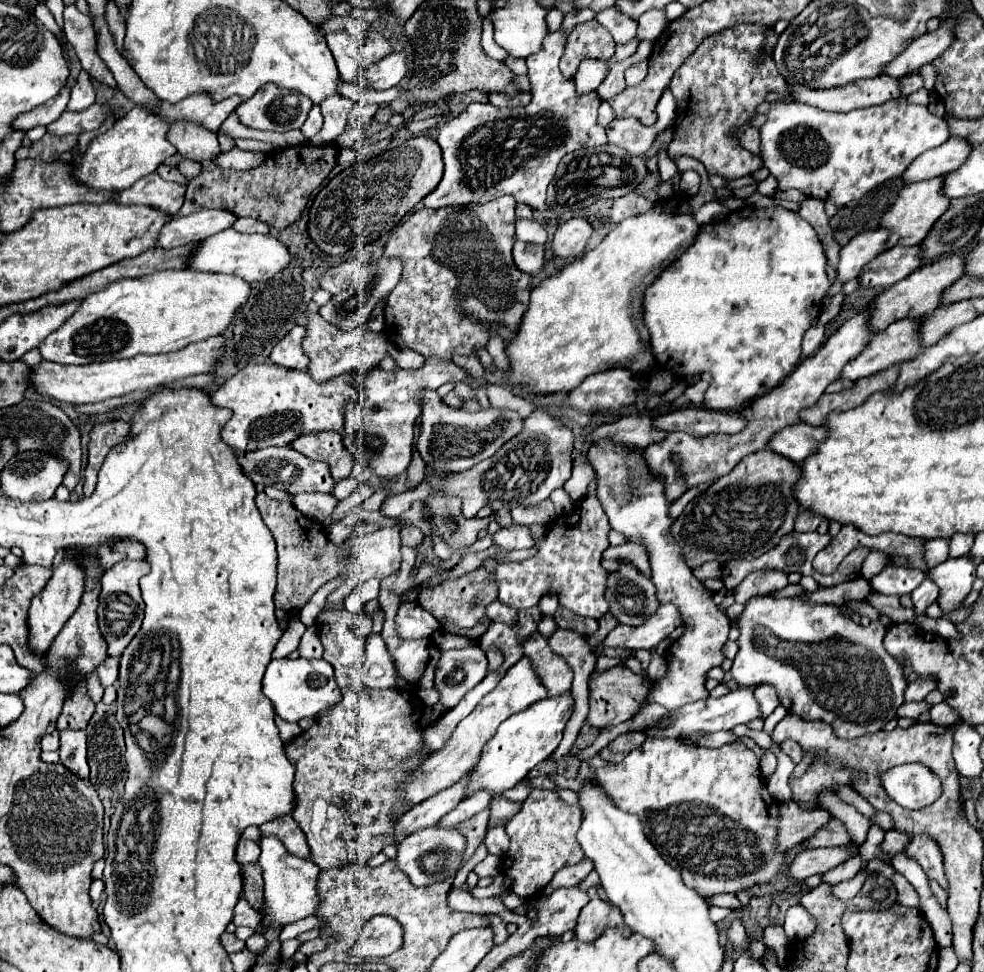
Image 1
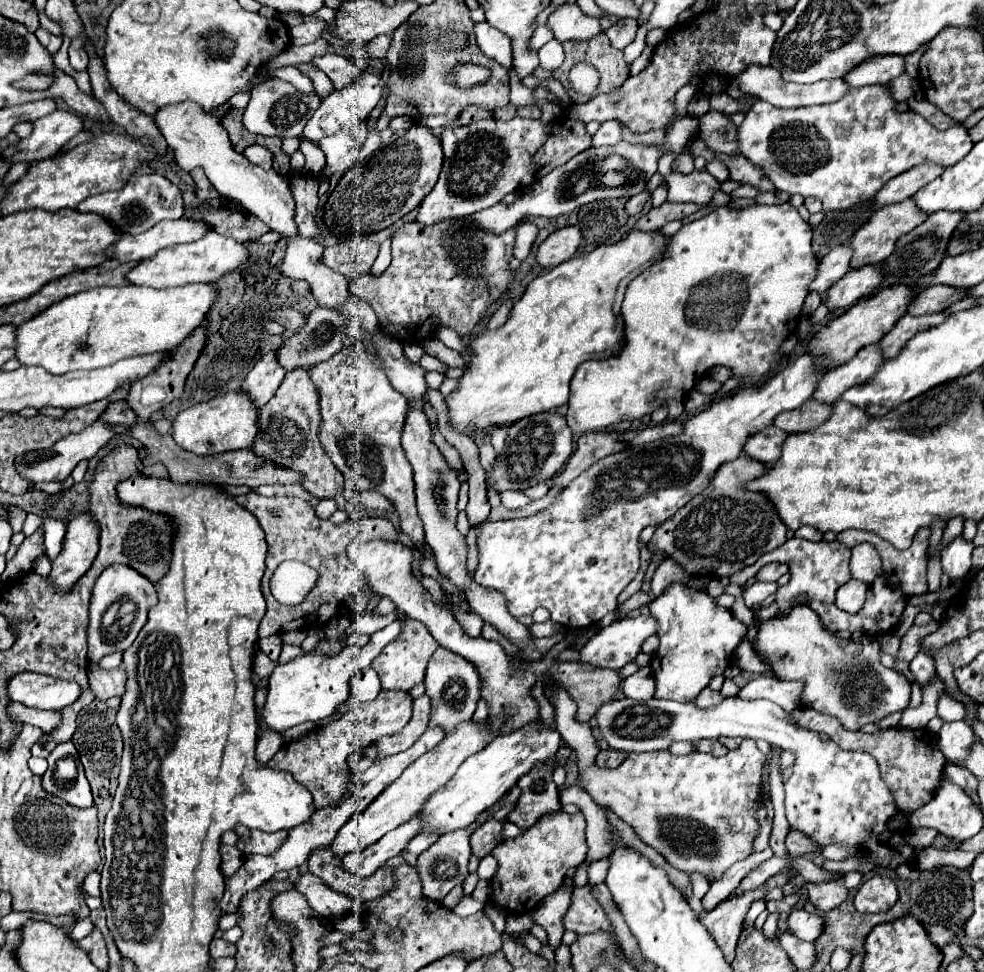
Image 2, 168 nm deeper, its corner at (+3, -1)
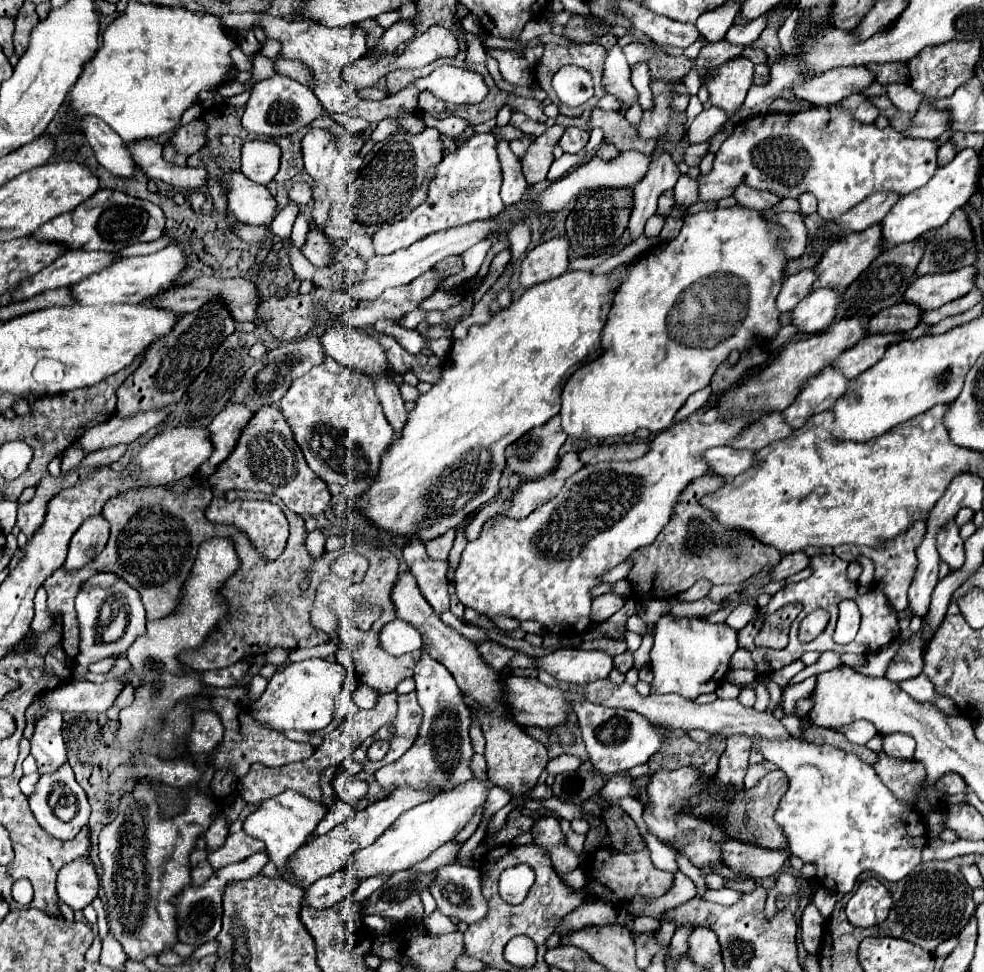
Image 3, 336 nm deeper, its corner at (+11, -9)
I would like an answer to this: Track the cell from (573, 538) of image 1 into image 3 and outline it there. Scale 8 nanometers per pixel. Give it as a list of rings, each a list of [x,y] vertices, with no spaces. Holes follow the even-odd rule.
[[[719,408],[699,410],[689,418],[673,424],[671,428],[659,432],[645,456],[631,462],[605,462],[583,466],[575,472],[561,492],[533,510],[523,520],[513,518],[497,518],[493,526],[485,526],[481,536],[469,542],[461,554],[459,568],[455,570],[455,588],[457,598],[465,608],[473,608],[487,618],[497,614],[509,614],[517,620],[535,620],[549,628],[555,634],[583,634],[591,624],[591,588],[599,584],[595,576],[603,576],[623,560],[631,552],[641,546],[647,546],[655,540],[655,536],[663,530],[669,520],[671,508],[679,496],[679,492],[695,478],[707,474],[707,464],[699,460],[707,448],[727,446],[739,432],[751,422],[753,414],[723,420]]]

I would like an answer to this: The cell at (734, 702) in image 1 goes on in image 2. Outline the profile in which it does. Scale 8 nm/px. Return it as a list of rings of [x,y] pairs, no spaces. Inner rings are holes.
[[[729,696],[717,706],[697,708],[693,702],[619,698],[599,708],[597,720],[599,732],[609,748],[627,752],[667,750],[677,740],[697,742],[721,736],[765,740],[781,750],[793,750],[795,772],[785,782],[785,812],[791,828],[805,832],[821,846],[843,842],[855,848],[867,848],[867,842],[873,840],[873,846],[887,846],[887,852],[869,852],[867,858],[885,868],[913,864],[917,858],[917,850],[903,840],[905,832],[889,828],[889,820],[897,808],[889,788],[879,776],[877,760],[865,752],[845,752],[833,740],[823,742],[817,732],[799,728],[789,712],[783,712],[783,708],[769,700],[743,700],[741,696]]]

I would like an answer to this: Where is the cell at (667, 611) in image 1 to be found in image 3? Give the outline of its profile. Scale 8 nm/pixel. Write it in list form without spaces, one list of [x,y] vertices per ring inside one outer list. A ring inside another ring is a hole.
[[[563,648],[555,650],[547,656],[535,658],[539,670],[549,672],[551,676],[573,682],[573,684],[587,684],[591,680],[607,678],[613,670],[613,658],[603,652],[583,650],[583,648]]]

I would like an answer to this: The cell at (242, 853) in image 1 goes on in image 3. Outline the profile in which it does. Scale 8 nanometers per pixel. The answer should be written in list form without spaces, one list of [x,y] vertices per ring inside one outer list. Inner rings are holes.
[[[205,860],[205,862],[199,862],[199,864],[191,870],[191,886],[203,884],[203,880],[207,880],[207,876],[211,876],[211,868],[209,868],[209,864],[207,864],[207,860]]]

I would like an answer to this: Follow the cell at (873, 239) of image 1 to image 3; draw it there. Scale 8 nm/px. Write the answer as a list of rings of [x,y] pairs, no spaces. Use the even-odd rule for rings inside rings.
[[[803,270],[795,276],[785,278],[783,286],[777,294],[777,310],[779,312],[789,312],[791,308],[795,308],[795,304],[811,292],[813,282],[815,282],[815,272],[813,270]]]

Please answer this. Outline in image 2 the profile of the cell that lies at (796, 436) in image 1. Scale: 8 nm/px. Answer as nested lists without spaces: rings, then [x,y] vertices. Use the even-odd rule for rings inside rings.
[[[777,426],[767,428],[767,430],[751,436],[751,440],[747,440],[745,454],[763,464],[773,464],[781,456],[781,446],[783,446],[785,438],[787,438],[787,432],[779,430]]]

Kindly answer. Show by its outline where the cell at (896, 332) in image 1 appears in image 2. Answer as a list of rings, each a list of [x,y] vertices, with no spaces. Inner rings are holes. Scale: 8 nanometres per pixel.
[[[879,342],[861,348],[849,362],[827,370],[827,376],[819,380],[819,388],[815,390],[813,398],[829,404],[837,402],[847,388],[871,380],[871,376],[881,368],[883,362],[885,356]]]

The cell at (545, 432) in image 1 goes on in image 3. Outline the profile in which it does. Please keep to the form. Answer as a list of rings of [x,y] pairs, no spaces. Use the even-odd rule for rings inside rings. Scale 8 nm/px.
[[[553,416],[545,426],[531,430],[507,448],[509,470],[525,476],[527,480],[549,474],[557,464],[557,452],[565,438],[567,434],[561,428],[561,418]]]

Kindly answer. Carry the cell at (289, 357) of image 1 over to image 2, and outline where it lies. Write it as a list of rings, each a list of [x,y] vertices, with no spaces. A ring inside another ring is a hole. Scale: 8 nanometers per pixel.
[[[271,350],[247,374],[247,378],[245,378],[241,388],[245,392],[249,392],[249,396],[255,398],[255,404],[259,404],[259,408],[261,408],[277,392],[277,388],[283,382],[283,378],[285,378],[285,368],[279,364],[277,352]]]

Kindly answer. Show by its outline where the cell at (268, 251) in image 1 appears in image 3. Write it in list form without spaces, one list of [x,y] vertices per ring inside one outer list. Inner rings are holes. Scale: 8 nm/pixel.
[[[167,246],[149,256],[133,256],[115,260],[111,266],[103,268],[103,272],[93,272],[91,276],[79,280],[71,286],[71,294],[77,304],[81,306],[95,306],[95,304],[139,304],[159,292],[165,292],[173,280],[185,268],[185,254],[179,246]]]

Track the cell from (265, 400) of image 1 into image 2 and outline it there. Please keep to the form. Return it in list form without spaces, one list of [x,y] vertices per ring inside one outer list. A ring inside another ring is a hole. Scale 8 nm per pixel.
[[[233,390],[209,402],[195,404],[179,412],[173,422],[175,442],[183,446],[185,450],[195,452],[199,456],[253,448],[257,434],[259,434],[259,408],[255,406],[255,400],[247,392],[241,392],[241,390]]]

